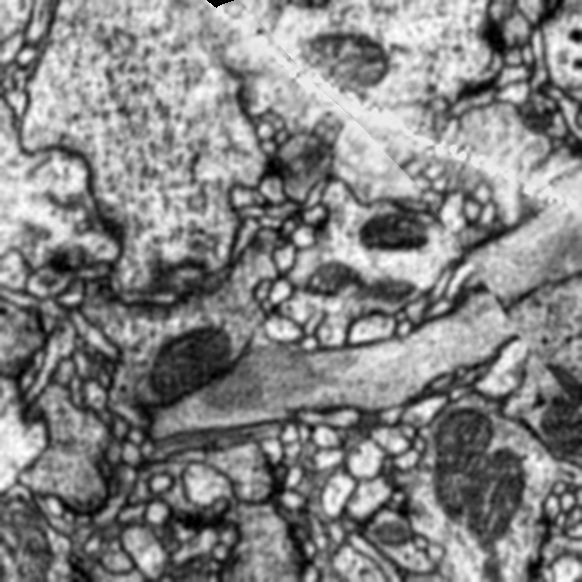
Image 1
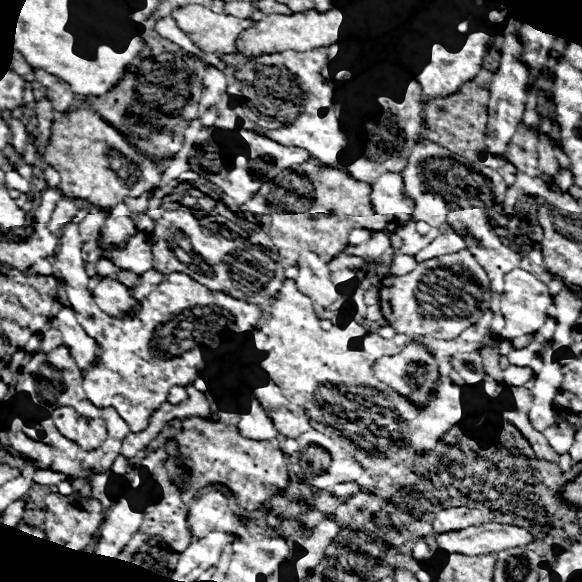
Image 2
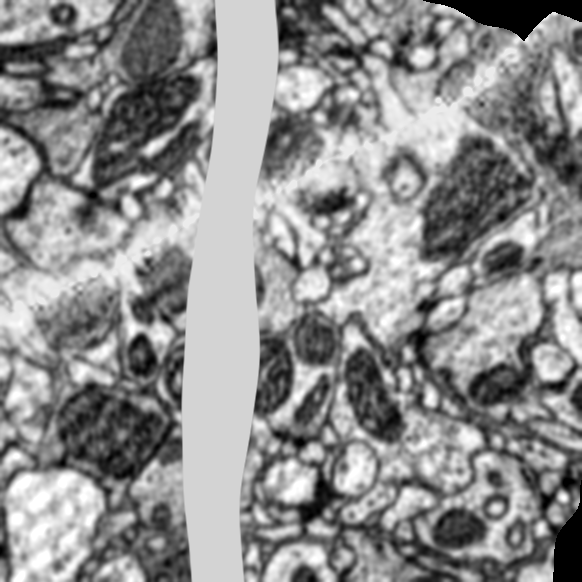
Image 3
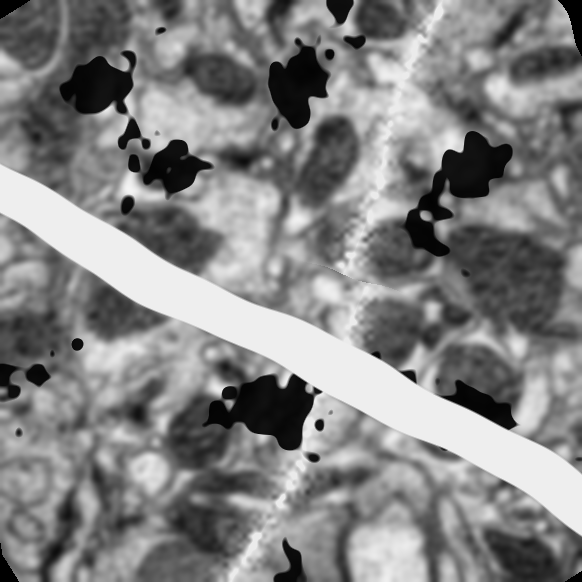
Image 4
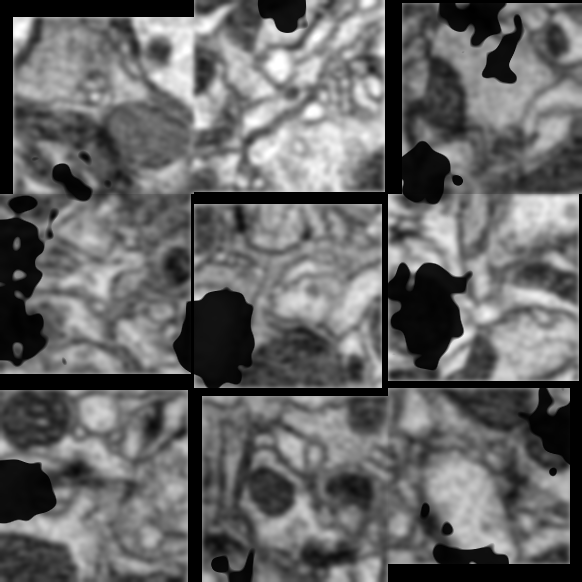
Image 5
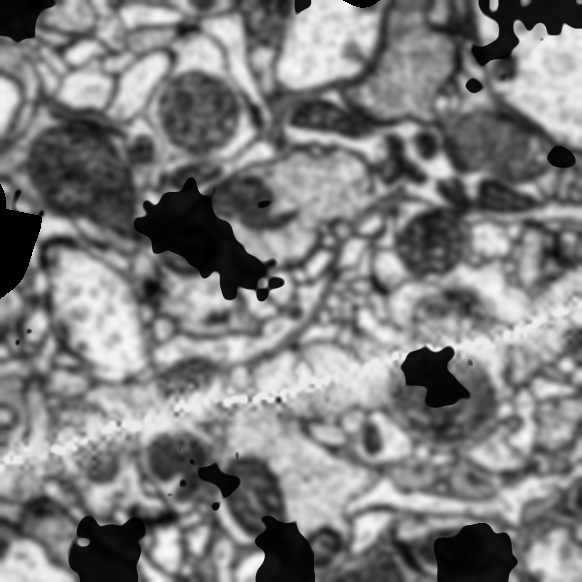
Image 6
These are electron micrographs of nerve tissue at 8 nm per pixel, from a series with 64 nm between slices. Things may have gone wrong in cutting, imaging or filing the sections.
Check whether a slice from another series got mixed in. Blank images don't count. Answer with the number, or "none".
1

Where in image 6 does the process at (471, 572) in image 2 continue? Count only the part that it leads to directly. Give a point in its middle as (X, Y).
(535, 512)

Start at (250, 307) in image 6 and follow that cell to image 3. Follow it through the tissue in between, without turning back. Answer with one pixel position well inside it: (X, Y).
(480, 183)

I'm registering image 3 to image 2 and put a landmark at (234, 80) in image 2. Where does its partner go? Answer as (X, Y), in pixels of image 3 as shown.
(69, 350)

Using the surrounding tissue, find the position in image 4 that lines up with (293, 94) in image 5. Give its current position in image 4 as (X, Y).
(301, 269)

